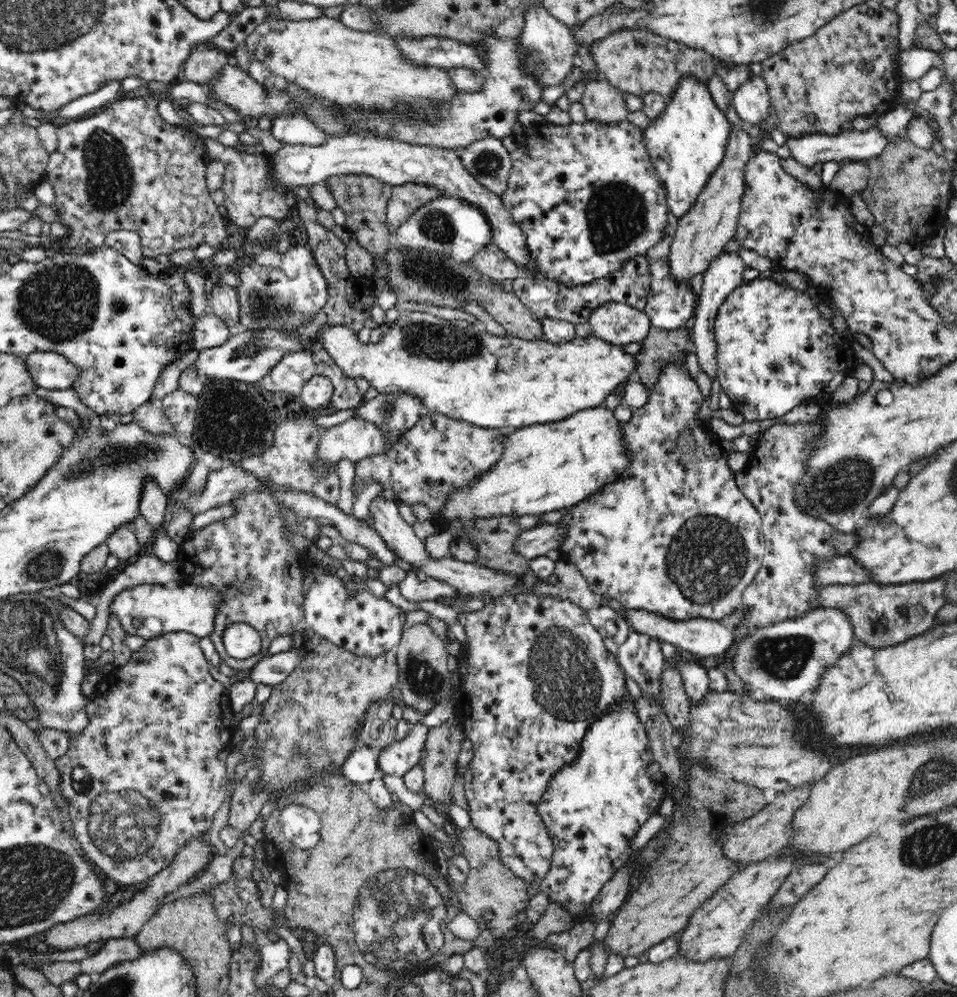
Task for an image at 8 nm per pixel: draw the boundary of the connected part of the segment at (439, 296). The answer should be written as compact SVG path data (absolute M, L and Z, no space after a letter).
M393 241L384 252L383 262L387 268L386 284L406 302L429 303L440 307L464 310L469 302L475 302L488 315L507 330L509 336L523 340L544 339L540 318L532 312L514 291L506 291L502 283L486 277L473 261L460 262L449 254L432 252L425 248L409 248Z

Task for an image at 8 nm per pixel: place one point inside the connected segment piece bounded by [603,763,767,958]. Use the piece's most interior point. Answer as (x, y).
(692, 868)

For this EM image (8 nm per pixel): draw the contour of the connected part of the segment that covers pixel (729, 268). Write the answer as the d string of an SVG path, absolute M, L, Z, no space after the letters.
M723 250L703 272L703 287L695 308L696 315L694 316L694 326L691 329L691 340L695 348L694 356L700 366L699 370L706 373L711 382L718 378L717 345L714 333L715 314L724 298L744 281L742 272L746 267L738 251Z

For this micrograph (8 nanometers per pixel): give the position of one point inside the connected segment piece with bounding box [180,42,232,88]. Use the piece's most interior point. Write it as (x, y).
(204, 64)

